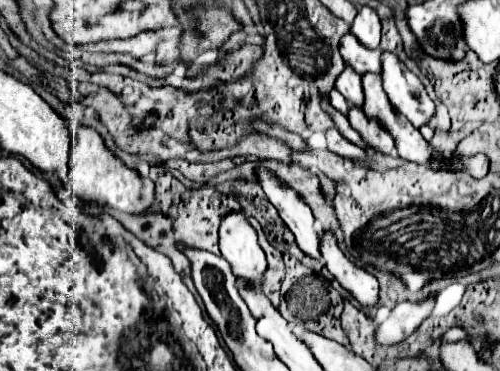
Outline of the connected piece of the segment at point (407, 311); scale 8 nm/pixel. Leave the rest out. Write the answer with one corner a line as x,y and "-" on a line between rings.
428,295
422,301
400,301
394,305
390,315
378,325
376,341
382,345
394,345
406,339
410,333
418,329
418,325
432,313
436,303
436,295

